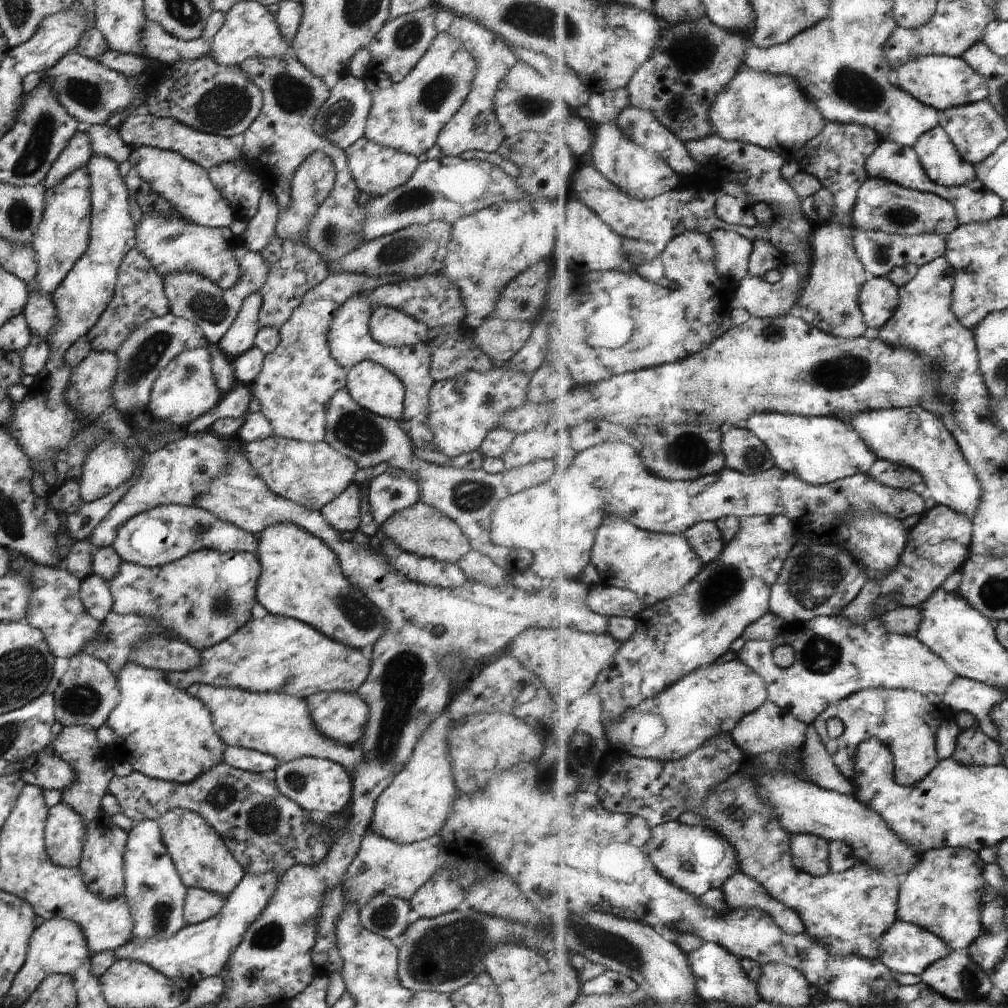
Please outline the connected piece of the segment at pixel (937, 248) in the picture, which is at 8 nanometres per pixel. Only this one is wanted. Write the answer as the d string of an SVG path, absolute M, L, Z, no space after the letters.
M859 229L853 236L859 260L871 277L887 277L897 267L915 263L923 266L942 257L948 250L948 235L923 233L915 236L889 234L883 231L866 231Z

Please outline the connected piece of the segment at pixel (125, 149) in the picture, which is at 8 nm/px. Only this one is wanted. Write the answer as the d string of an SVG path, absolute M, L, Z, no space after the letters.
M88 125L85 126L91 155L97 153L101 156L109 157L117 164L127 161L127 157L133 148L123 144L116 129L109 125Z

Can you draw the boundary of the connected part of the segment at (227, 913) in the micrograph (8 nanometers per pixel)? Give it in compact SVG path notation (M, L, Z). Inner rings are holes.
M275 871L262 873L244 873L235 888L226 896L224 905L215 916L207 920L185 925L173 936L165 940L129 940L124 945L114 949L114 957L139 961L151 966L157 972L170 979L183 979L196 983L198 980L212 977L224 969L229 955L241 942L246 928L255 922L268 900L271 898L281 874Z

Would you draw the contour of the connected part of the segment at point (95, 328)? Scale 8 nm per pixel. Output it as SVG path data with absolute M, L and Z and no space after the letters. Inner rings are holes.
M135 247L130 248L121 259L116 272L113 294L105 310L85 335L93 351L114 353L141 323L169 313L160 274Z

